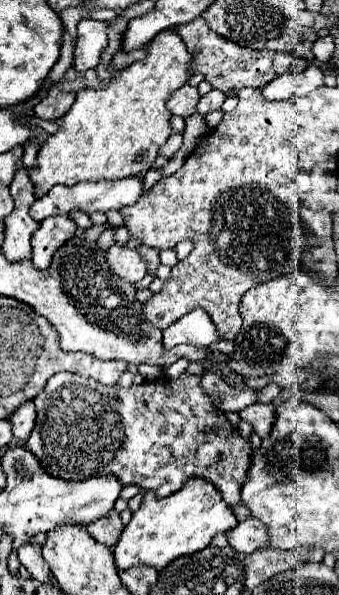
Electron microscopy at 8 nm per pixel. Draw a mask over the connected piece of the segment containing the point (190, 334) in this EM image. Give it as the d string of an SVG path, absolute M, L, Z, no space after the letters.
M201 308L191 310L183 318L179 318L175 324L163 330L163 346L173 348L179 344L195 344L201 348L209 348L213 342L217 342L217 332L213 326L213 320L209 314Z

